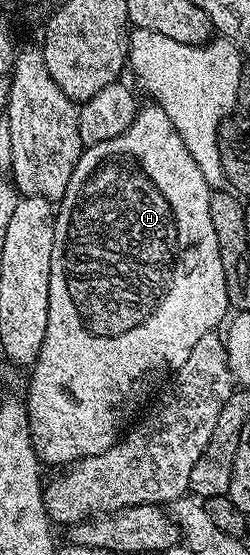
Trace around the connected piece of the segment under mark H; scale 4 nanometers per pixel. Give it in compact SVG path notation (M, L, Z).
M141 106L136 112L135 121L122 133L118 133L118 137L110 137L110 141L98 141L94 147L74 165L74 173L70 173L66 193L56 207L54 249L50 253L50 309L46 317L46 337L35 363L31 364L32 380L28 383L28 397L26 396L29 431L39 462L44 465L53 463L56 469L110 449L118 439L116 410L135 389L136 382L151 371L164 371L167 367L175 369L186 365L190 349L194 349L194 345L198 345L204 335L215 332L220 318L224 314L227 316L230 311L218 233L214 233L214 221L210 221L213 188L209 187L206 177L202 177L198 161L190 157L190 149L186 149L178 129L174 129L174 121L170 121L170 117L166 117L166 113L158 106Z

